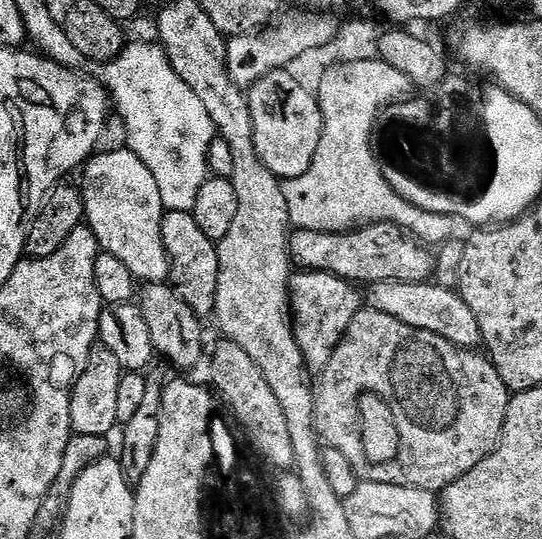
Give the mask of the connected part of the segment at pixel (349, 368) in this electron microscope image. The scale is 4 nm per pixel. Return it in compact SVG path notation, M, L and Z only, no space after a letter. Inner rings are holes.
M370 306L355 315L333 358L329 358L329 366L318 373L314 390L315 428L320 440L324 445L339 448L345 459L356 464L355 472L360 481L376 480L380 484L409 486L436 494L469 474L473 466L494 452L503 434L507 404L512 398L501 374L497 374L495 364L482 351L458 348L437 334L417 330ZM370 392L399 419L395 424L399 440L394 442L393 452L381 460L371 460L373 454L367 442L367 424L359 413L362 396Z

